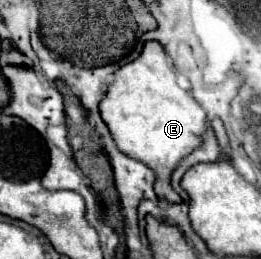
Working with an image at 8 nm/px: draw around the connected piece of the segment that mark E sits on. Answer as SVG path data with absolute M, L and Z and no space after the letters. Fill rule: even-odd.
M147 42L137 60L115 72L115 82L109 86L99 110L113 132L117 148L127 156L149 164L149 168L157 172L155 194L159 200L175 204L183 202L171 188L171 174L179 162L203 142L207 114L201 104L177 84L167 54L159 42Z

